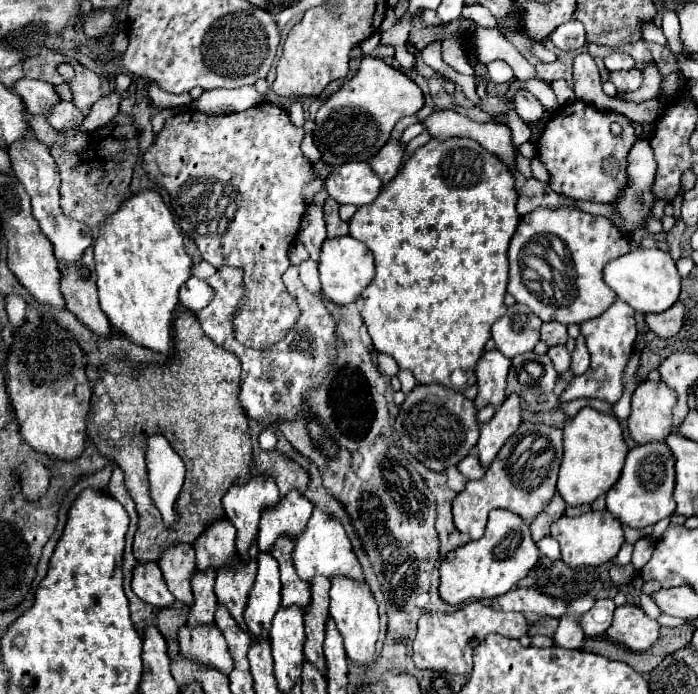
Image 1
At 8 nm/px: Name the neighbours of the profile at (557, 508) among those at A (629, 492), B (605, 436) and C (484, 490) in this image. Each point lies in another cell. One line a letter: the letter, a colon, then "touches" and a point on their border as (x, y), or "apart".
A: apart
B: touches (562, 498)
C: touches (543, 508)

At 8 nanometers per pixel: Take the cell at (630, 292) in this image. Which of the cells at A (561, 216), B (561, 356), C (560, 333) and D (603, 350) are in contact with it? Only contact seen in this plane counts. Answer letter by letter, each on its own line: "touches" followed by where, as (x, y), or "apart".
A: touches (603, 268)
B: apart
C: apart
D: touches (627, 303)

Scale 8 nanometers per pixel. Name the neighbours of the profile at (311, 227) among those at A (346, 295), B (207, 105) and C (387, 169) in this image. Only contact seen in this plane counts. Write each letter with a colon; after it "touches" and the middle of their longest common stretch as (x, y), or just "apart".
A: touches (320, 250)
B: apart
C: apart

